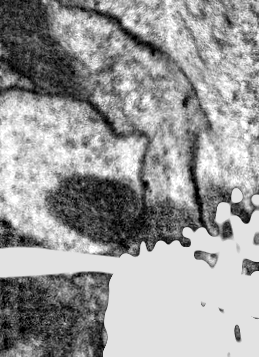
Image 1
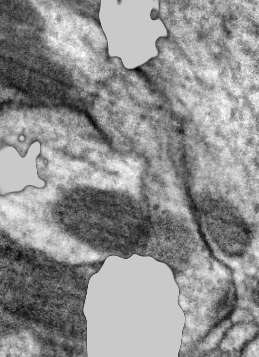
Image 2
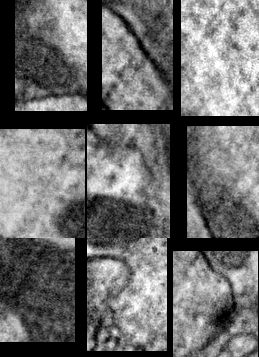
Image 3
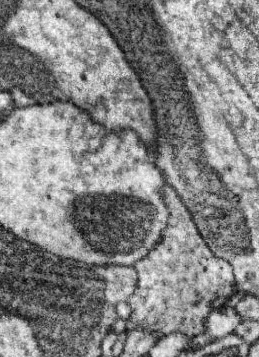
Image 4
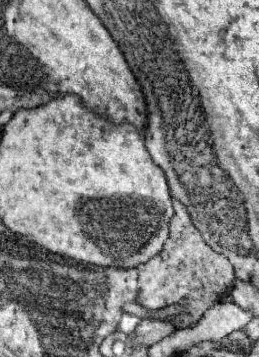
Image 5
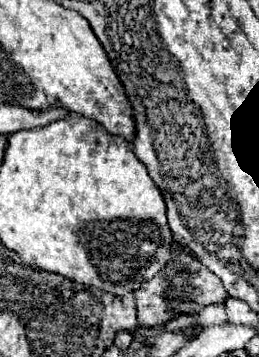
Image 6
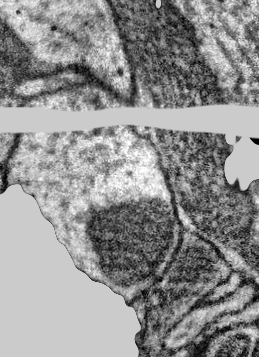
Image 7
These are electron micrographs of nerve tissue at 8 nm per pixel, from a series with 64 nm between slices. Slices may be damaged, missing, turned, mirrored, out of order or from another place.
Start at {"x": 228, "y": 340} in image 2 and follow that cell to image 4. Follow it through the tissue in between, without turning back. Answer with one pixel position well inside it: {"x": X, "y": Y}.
{"x": 250, "y": 331}

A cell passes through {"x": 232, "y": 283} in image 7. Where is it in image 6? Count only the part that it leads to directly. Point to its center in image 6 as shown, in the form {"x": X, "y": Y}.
{"x": 215, "y": 315}

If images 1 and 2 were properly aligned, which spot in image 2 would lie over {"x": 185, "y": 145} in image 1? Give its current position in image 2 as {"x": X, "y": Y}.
{"x": 182, "y": 167}

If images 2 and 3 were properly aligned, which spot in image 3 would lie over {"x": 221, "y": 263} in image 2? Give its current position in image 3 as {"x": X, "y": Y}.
{"x": 219, "y": 276}

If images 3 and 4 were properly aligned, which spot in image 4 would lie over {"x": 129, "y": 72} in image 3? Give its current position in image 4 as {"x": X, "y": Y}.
{"x": 113, "y": 82}

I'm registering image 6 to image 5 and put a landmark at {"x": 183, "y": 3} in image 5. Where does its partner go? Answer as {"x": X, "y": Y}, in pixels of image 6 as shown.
{"x": 179, "y": 24}

